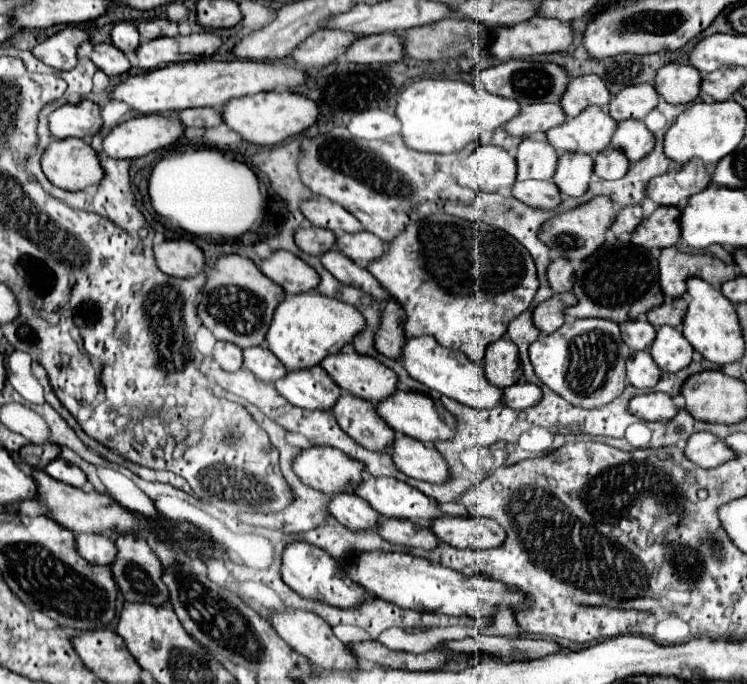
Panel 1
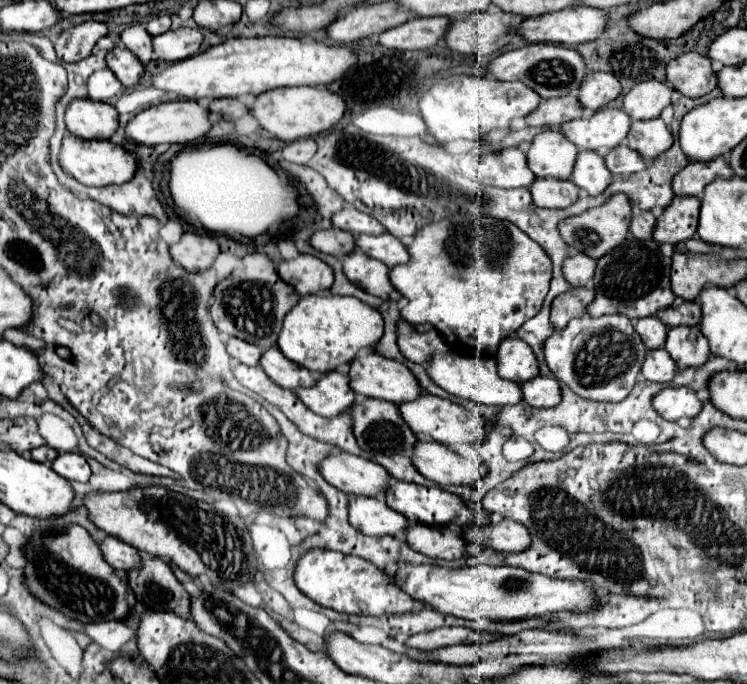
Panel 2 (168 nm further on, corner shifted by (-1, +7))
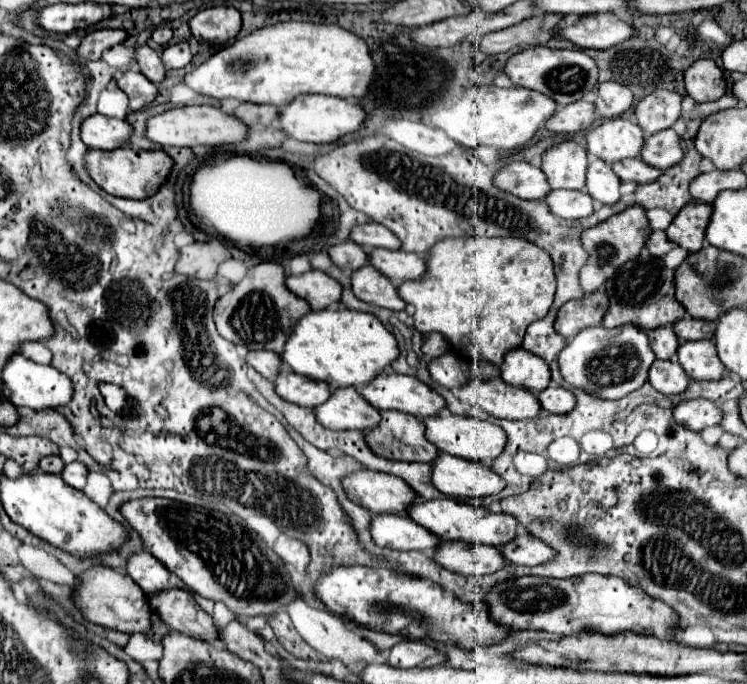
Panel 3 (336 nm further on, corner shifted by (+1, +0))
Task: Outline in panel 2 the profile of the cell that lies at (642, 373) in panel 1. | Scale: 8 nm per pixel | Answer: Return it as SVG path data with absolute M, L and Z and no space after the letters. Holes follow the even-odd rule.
M664 348L650 350L646 354L646 360L642 364L642 376L646 380L670 382L676 372L678 372L678 368L676 368L676 364L672 364L672 358L668 356L668 352L664 352Z

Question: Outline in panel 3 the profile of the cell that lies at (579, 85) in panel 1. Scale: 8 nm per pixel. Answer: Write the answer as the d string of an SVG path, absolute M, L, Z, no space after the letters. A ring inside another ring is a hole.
M608 81L608 83L600 83L596 89L596 109L600 117L620 117L624 111L628 111L634 103L634 95L626 85Z

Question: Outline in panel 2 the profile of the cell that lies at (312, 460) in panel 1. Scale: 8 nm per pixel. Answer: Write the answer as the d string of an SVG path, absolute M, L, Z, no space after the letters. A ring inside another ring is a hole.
M344 450L326 456L318 466L322 478L348 496L380 496L388 488L388 472L380 464Z

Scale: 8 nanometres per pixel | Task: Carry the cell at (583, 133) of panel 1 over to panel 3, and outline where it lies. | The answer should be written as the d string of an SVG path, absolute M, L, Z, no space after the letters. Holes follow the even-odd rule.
M616 117L608 119L586 133L586 151L606 163L616 163L628 157L640 157L644 145L644 131L634 121Z

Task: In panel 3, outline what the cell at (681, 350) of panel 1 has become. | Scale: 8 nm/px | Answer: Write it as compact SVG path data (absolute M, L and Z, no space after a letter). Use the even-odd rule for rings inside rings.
M686 341L678 349L678 363L686 375L696 381L718 381L726 371L718 359L714 341Z

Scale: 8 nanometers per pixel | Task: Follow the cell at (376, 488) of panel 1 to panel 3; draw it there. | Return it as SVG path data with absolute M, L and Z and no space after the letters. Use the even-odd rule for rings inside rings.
M434 499L424 503L414 503L412 509L406 511L416 523L438 535L442 541L466 541L466 543L482 543L482 545L496 545L502 547L516 537L518 521L510 513L492 513L484 507L476 507L464 501L454 499Z

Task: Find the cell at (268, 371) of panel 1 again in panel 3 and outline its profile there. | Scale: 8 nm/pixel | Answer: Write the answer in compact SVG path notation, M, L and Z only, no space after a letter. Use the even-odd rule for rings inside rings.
M284 367L278 375L276 383L276 393L284 399L290 401L294 405L300 407L318 407L322 405L326 399L330 399L332 391L326 383L322 381L314 381L314 379L306 379L294 371L290 371L288 367Z

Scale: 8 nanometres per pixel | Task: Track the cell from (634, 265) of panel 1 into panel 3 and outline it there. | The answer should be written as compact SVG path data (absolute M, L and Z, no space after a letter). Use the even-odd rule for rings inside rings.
M630 261L620 267L614 277L606 283L606 293L610 295L610 309L604 315L602 325L608 329L622 325L656 329L662 325L672 325L686 315L686 309L674 297L674 271L664 265L652 267L648 263Z

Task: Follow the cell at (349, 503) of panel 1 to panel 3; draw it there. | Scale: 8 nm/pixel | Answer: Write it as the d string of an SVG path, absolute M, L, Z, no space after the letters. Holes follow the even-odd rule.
M374 515L372 517L372 537L380 547L400 549L400 551L430 551L434 553L440 539L426 527L412 521L408 515Z

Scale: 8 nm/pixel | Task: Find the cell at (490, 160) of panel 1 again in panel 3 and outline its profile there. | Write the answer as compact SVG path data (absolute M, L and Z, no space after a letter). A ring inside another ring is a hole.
M512 161L494 177L502 191L510 191L520 199L544 199L550 193L550 185L540 167L526 161Z

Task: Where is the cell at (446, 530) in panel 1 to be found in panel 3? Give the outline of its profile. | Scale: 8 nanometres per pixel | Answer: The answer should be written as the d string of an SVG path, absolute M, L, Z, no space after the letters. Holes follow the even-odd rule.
M524 533L518 535L518 539L506 543L506 547L502 547L502 555L514 565L534 567L534 565L550 563L556 557L556 551L544 541L536 539L534 535Z

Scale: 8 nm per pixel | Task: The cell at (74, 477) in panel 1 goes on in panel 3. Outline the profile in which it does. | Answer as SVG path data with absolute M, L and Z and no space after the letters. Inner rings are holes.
M72 461L64 467L64 471L60 473L60 477L74 489L84 489L86 481L88 481L88 467L80 461Z

